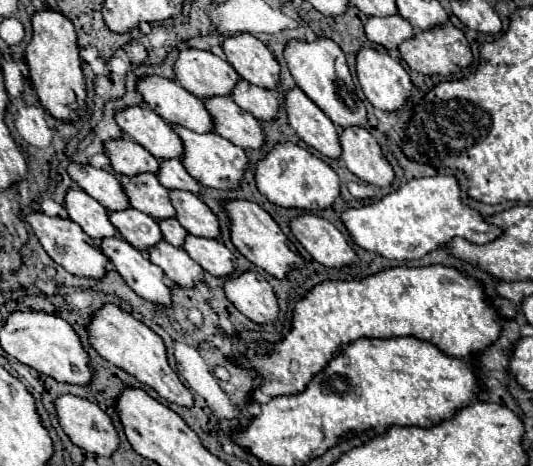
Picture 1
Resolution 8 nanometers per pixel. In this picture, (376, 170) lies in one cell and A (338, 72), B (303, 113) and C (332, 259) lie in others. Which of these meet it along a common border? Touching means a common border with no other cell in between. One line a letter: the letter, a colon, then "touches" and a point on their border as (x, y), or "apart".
A: touches (352, 125)
B: touches (339, 143)
C: apart

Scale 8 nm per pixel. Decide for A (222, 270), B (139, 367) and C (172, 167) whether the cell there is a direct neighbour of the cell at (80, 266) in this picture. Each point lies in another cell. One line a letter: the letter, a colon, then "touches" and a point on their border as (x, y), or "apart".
A: apart
B: apart
C: apart

